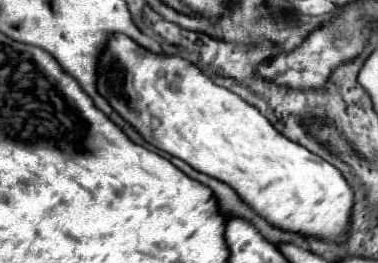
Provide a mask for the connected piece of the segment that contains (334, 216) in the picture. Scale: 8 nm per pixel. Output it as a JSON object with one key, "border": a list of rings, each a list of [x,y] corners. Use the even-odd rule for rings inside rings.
{"border":[[[117,34],[109,40],[99,64],[101,70],[97,88],[101,96],[105,96],[113,110],[117,110],[149,144],[187,162],[191,168],[225,182],[247,206],[253,206],[253,212],[261,214],[261,218],[265,218],[279,230],[333,244],[347,242],[351,232],[353,188],[335,166],[279,134],[255,106],[247,104],[237,94],[213,84],[189,60],[181,56],[151,54],[123,34]],[[151,116],[157,116],[161,120],[161,126],[155,130],[151,126]]]}

